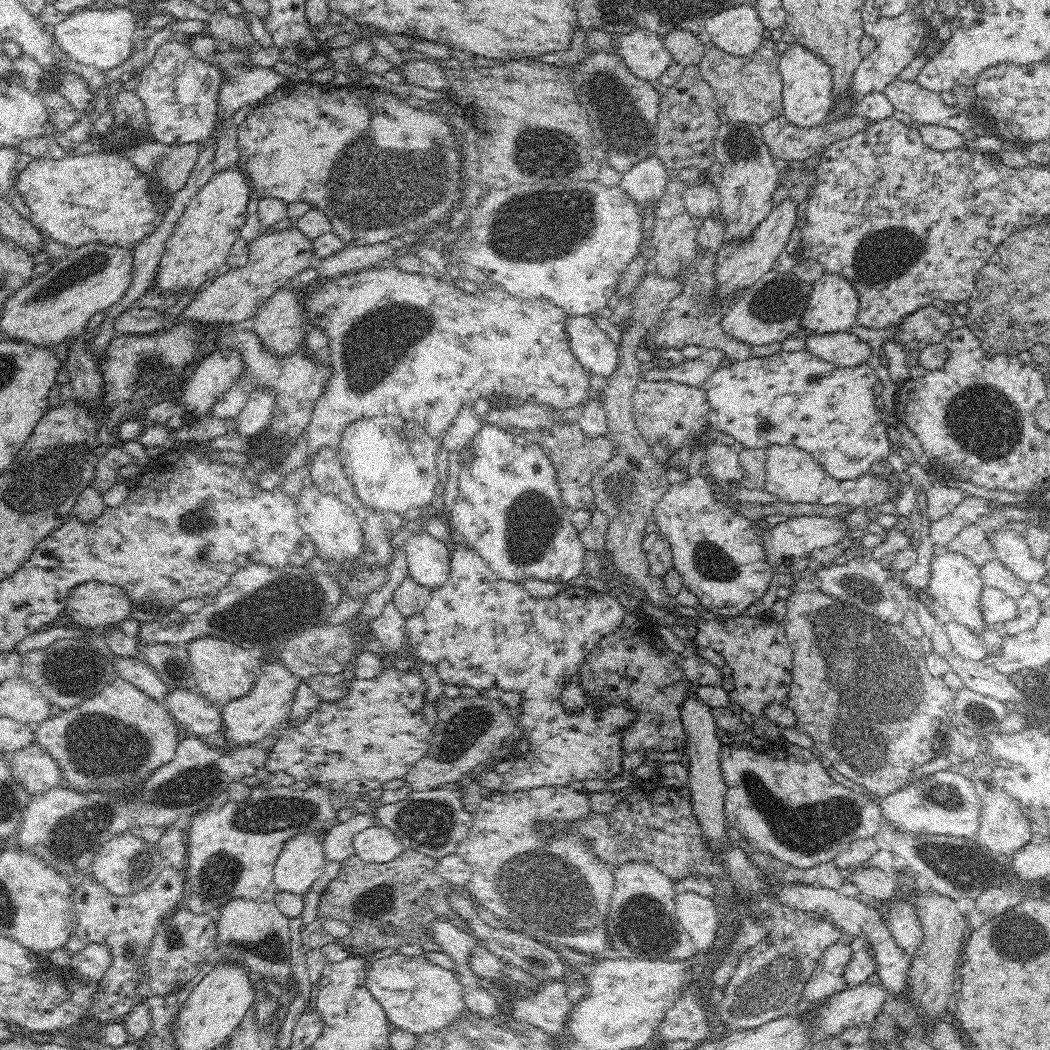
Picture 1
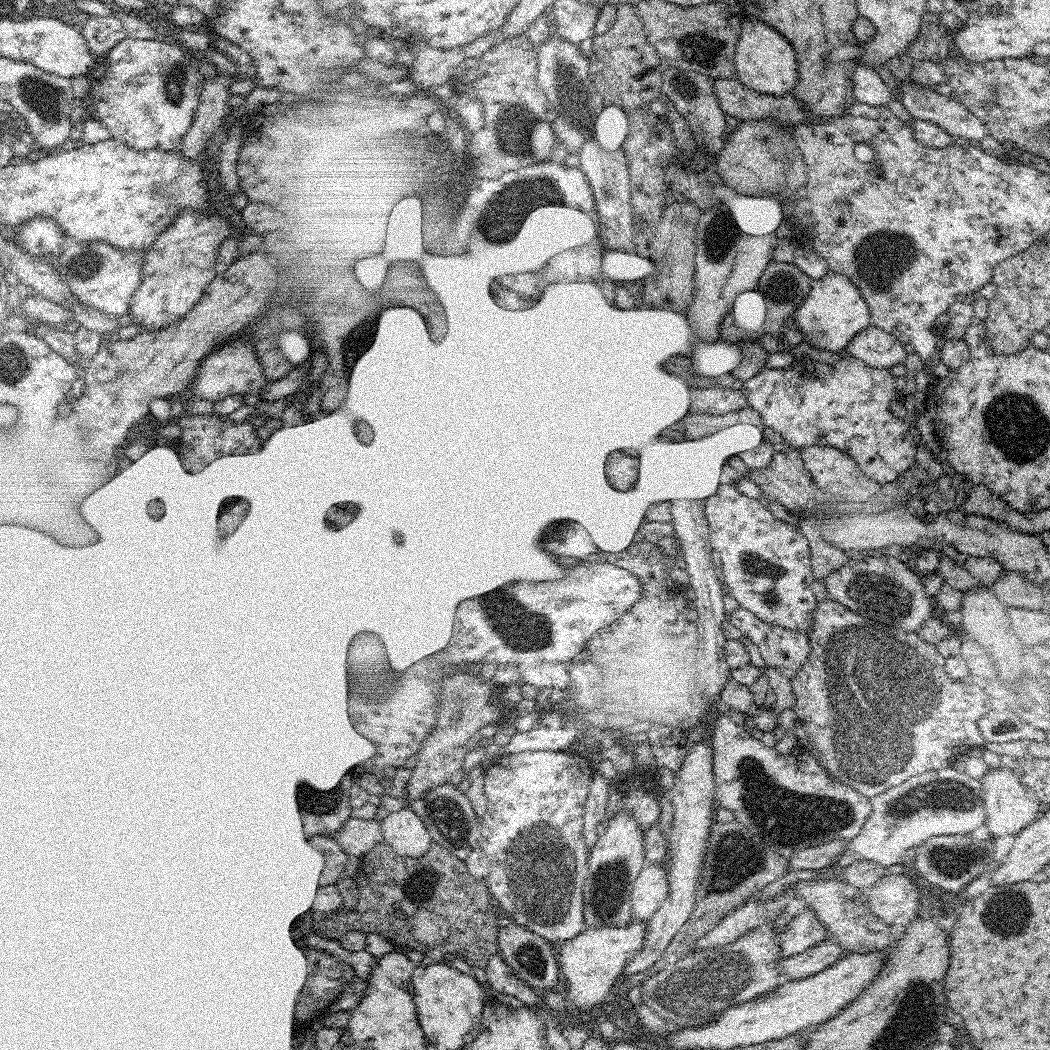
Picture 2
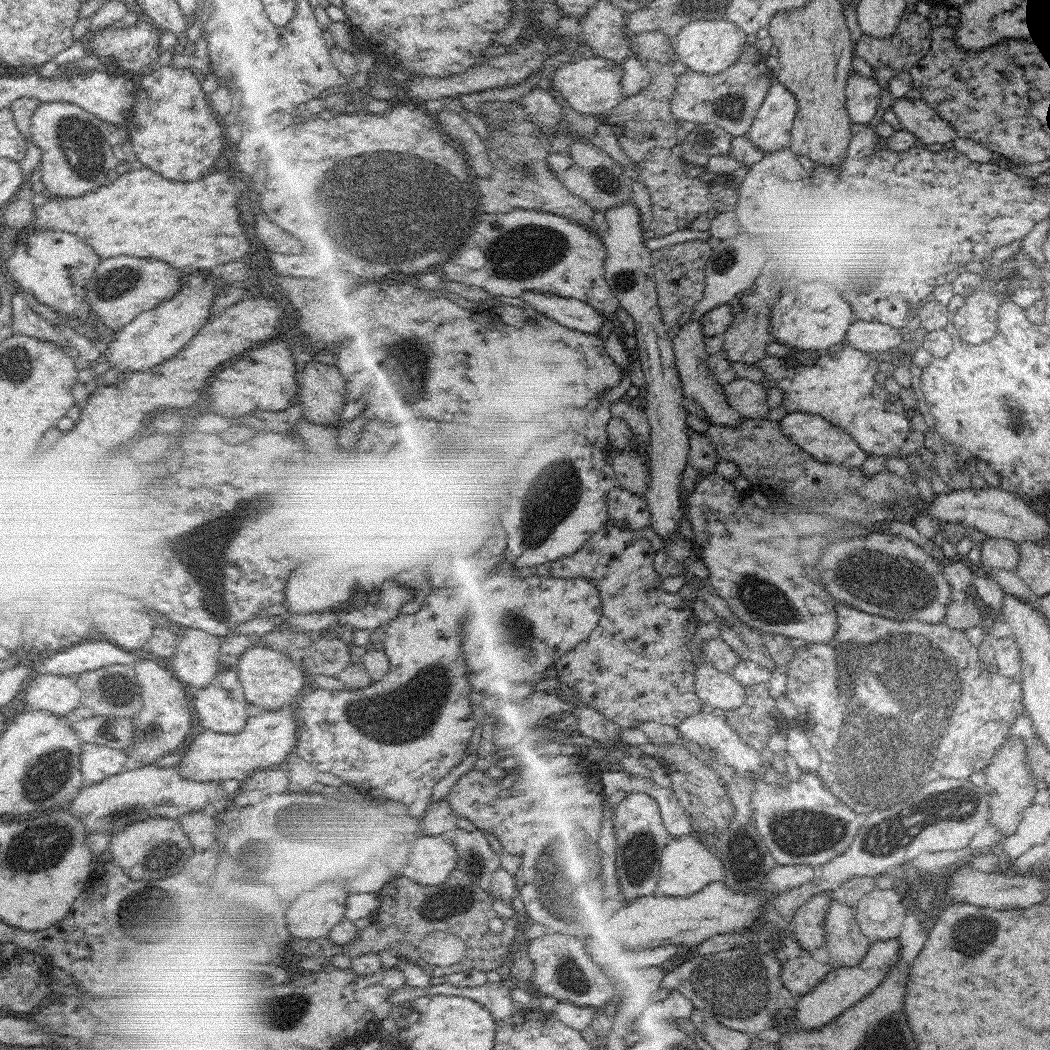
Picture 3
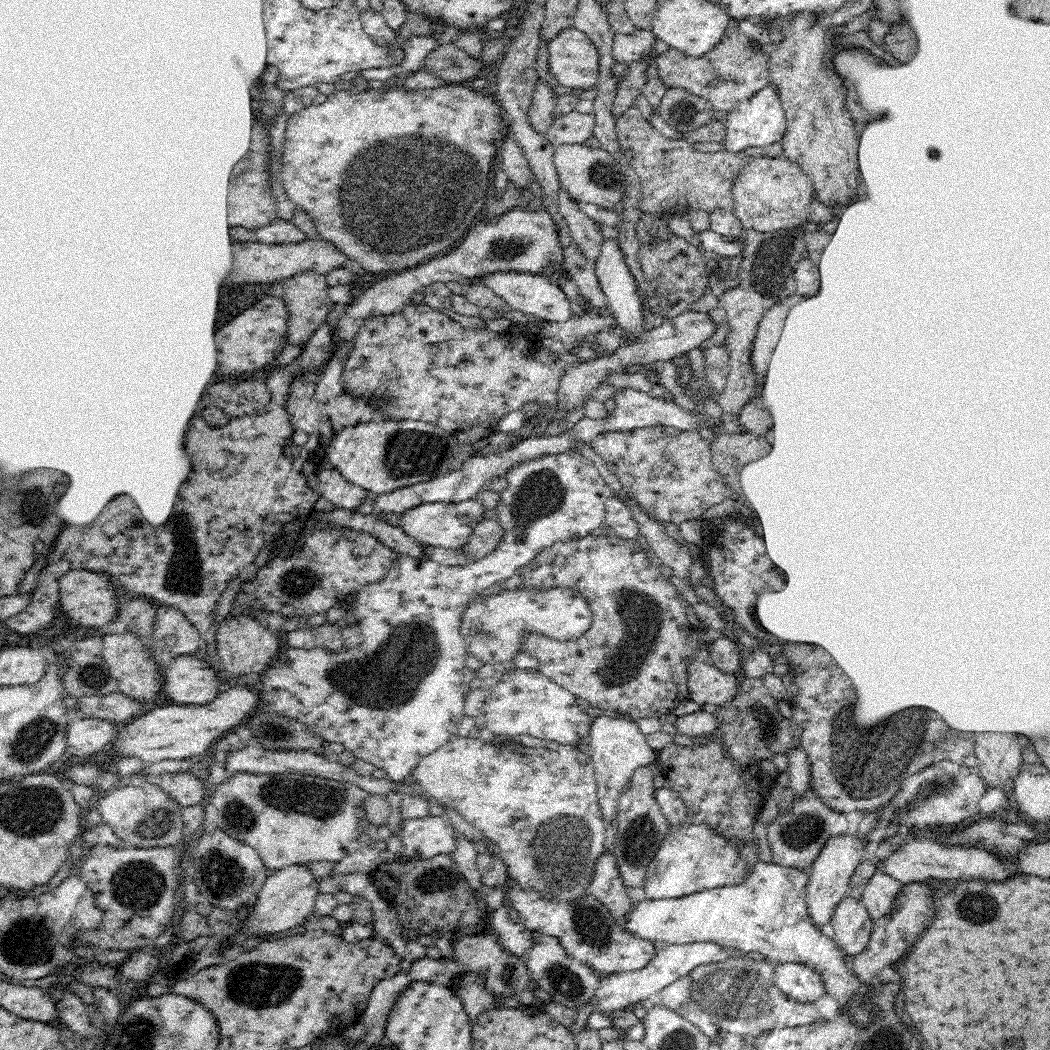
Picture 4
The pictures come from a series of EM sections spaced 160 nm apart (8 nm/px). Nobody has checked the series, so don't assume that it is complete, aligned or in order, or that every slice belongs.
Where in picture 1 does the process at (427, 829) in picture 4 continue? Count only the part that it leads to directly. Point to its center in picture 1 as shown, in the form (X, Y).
(376, 845)

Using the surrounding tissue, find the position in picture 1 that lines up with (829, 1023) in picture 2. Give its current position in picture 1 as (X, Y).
(857, 1038)

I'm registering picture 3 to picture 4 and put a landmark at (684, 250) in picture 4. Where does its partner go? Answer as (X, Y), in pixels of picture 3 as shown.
(695, 255)

